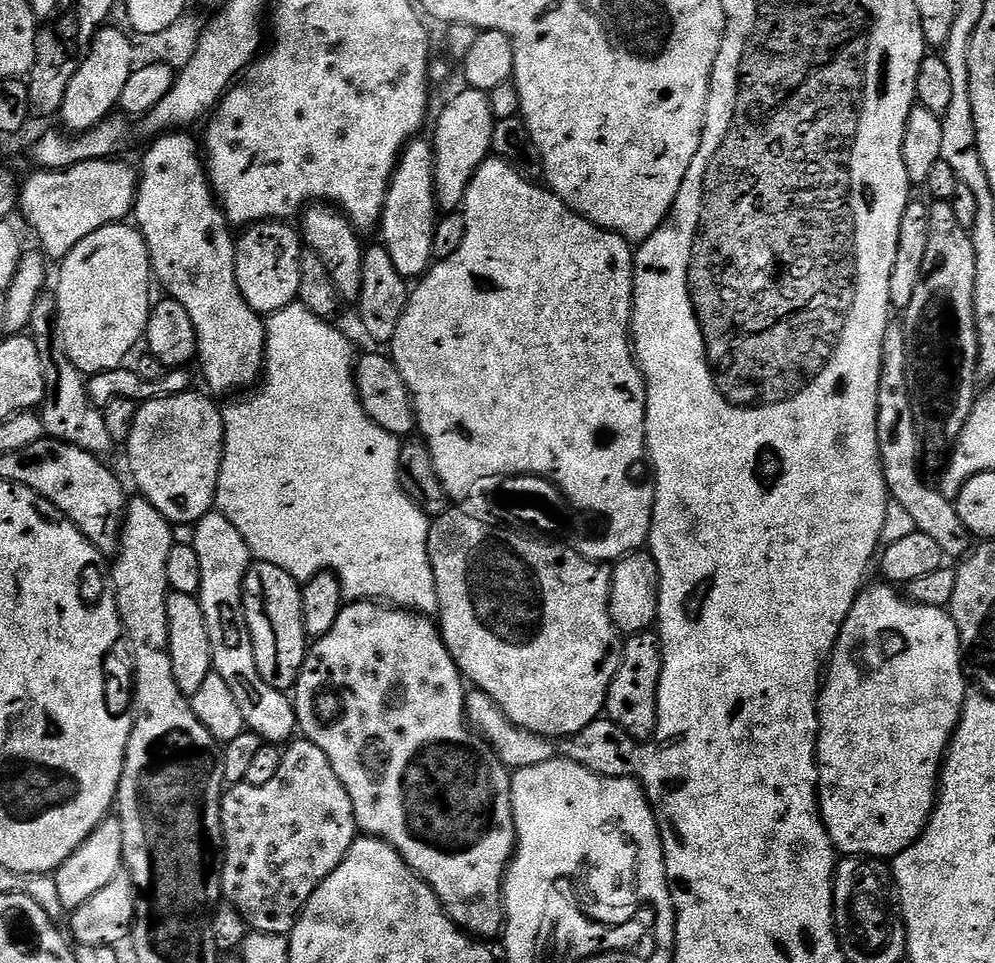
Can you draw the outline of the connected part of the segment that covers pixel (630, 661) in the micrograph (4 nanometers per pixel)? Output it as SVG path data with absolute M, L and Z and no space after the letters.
M655 631L633 632L623 641L620 649L620 665L610 682L607 719L632 737L633 741L651 740L656 729L658 714L658 682L662 674L662 646Z

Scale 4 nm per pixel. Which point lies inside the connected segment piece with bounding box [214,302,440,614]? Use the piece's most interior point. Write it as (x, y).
(311, 481)

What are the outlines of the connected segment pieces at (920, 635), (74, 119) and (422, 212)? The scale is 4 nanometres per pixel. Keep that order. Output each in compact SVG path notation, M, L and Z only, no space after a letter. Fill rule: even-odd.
M879 582L871 588L865 587L856 596L855 602L852 604L850 614L846 618L846 622L840 631L840 637L836 640L836 645L832 647L832 655L826 664L826 675L823 677L820 686L820 703L817 704L818 722L820 729L818 730L818 738L816 739L816 779L818 781L818 799L820 801L820 817L824 819L824 825L828 831L828 836L832 840L832 846L837 853L843 854L845 857L849 856L863 856L865 858L895 858L902 850L906 850L914 843L914 841L924 833L924 827L928 824L928 819L932 817L932 809L936 806L936 794L940 782L940 770L944 762L944 754L948 750L948 744L952 741L952 736L956 733L956 727L960 721L960 715L964 709L964 701L966 699L966 691L964 692L964 676L966 680L966 664L962 659L960 650L960 639L958 638L958 626L954 626L951 615L945 609L931 608L925 604L915 603L903 595L900 596L895 587L887 582Z
M101 27L96 33L80 61L74 78L70 78L70 86L66 86L66 98L62 98L58 120L65 124L63 127L69 133L79 134L90 130L117 111L122 89L126 87L135 61L132 50L133 37L123 27L112 27Z
M413 139L404 147L403 152L400 154L400 160L396 164L392 180L388 183L384 213L380 215L380 223L378 225L378 233L380 232L381 236L379 236L379 239L390 254L395 268L398 269L398 274L402 274L404 279L409 282L423 277L433 263L432 247L434 246L434 230L438 219L434 154L432 153L431 143L427 139L420 139Z

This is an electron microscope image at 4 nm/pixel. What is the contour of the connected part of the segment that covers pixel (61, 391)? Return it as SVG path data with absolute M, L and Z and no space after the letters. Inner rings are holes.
M51 291L41 292L38 302L34 302L30 335L42 358L42 374L46 374L46 394L38 412L45 433L53 440L73 444L87 452L105 454L104 452L113 451L114 445L106 431L104 413L90 402L86 377L76 369L66 354L58 322L58 302Z

